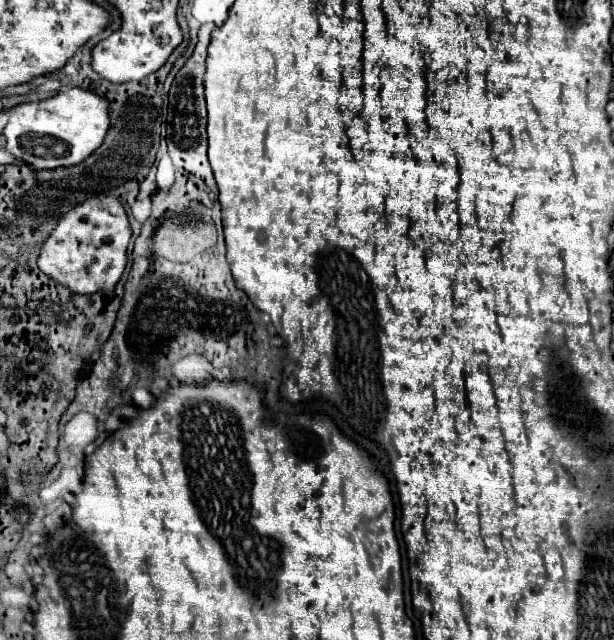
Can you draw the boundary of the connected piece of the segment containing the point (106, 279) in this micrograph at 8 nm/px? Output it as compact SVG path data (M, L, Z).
M110 195L90 197L84 203L60 215L56 227L50 231L40 249L38 267L42 273L46 273L72 293L78 295L94 295L98 291L108 293L114 291L116 283L120 281L126 269L128 263L126 251L130 237L132 229L120 199Z

